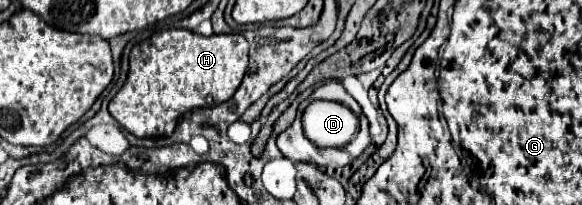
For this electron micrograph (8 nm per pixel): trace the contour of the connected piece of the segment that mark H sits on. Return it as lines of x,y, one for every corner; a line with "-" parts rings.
168,29
154,33
150,39
138,43
130,53
130,73
122,89
112,97
110,115
136,137
168,137
184,113
202,107
216,107
226,103
242,83
248,67
248,41
238,35
202,37
188,29

